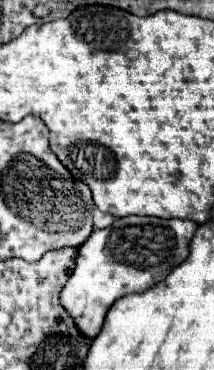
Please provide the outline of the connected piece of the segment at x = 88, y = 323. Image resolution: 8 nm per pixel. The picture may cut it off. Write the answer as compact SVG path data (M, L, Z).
M121 217L105 229L95 229L85 245L79 247L77 267L61 291L61 305L75 319L79 331L87 337L99 335L109 307L129 295L139 293L163 281L173 267L189 255L189 241L197 229L195 221L159 219L159 217Z

